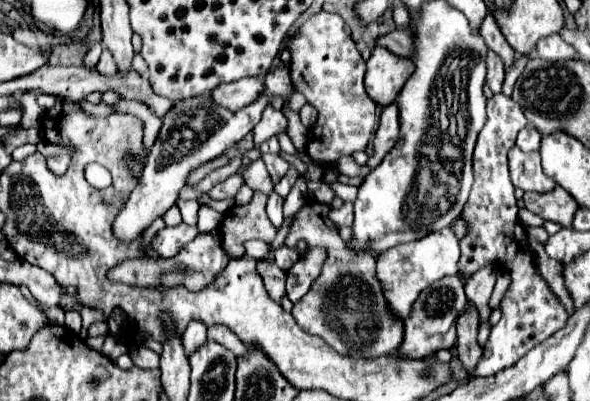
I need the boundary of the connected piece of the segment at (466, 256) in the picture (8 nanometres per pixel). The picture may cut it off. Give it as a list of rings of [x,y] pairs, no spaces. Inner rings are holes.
[[[487,53],[487,85],[493,95],[487,101],[487,121],[477,137],[475,153],[473,153],[473,175],[475,183],[471,187],[471,195],[467,205],[463,207],[461,219],[467,223],[467,235],[459,241],[461,259],[459,273],[473,275],[487,265],[501,267],[509,273],[511,283],[501,301],[501,319],[491,329],[489,341],[483,349],[483,357],[475,369],[477,377],[489,377],[497,371],[513,367],[531,347],[543,343],[557,329],[561,329],[569,315],[547,285],[547,281],[539,275],[535,267],[533,253],[529,249],[527,233],[517,217],[517,201],[513,195],[513,183],[509,175],[508,151],[515,145],[517,131],[527,123],[521,107],[507,95],[499,93],[503,85],[503,63],[495,53]]]

